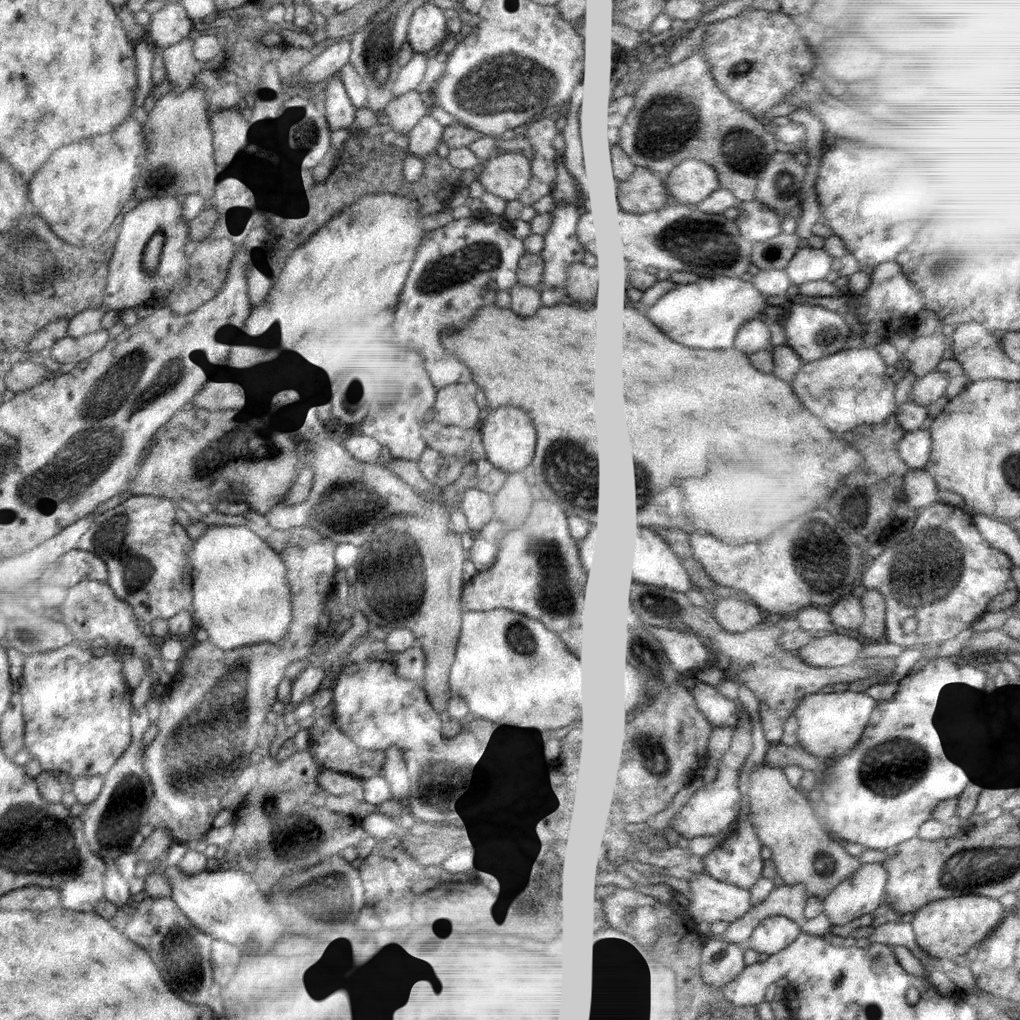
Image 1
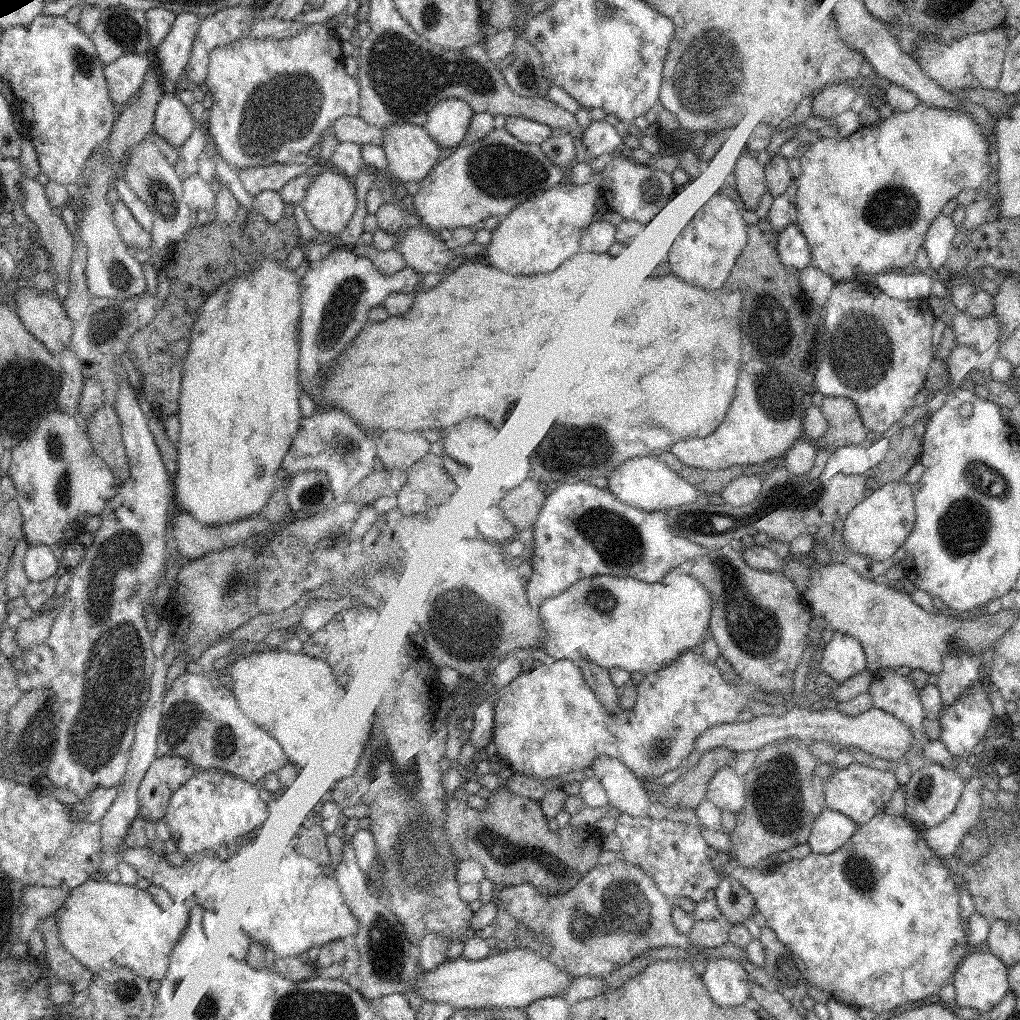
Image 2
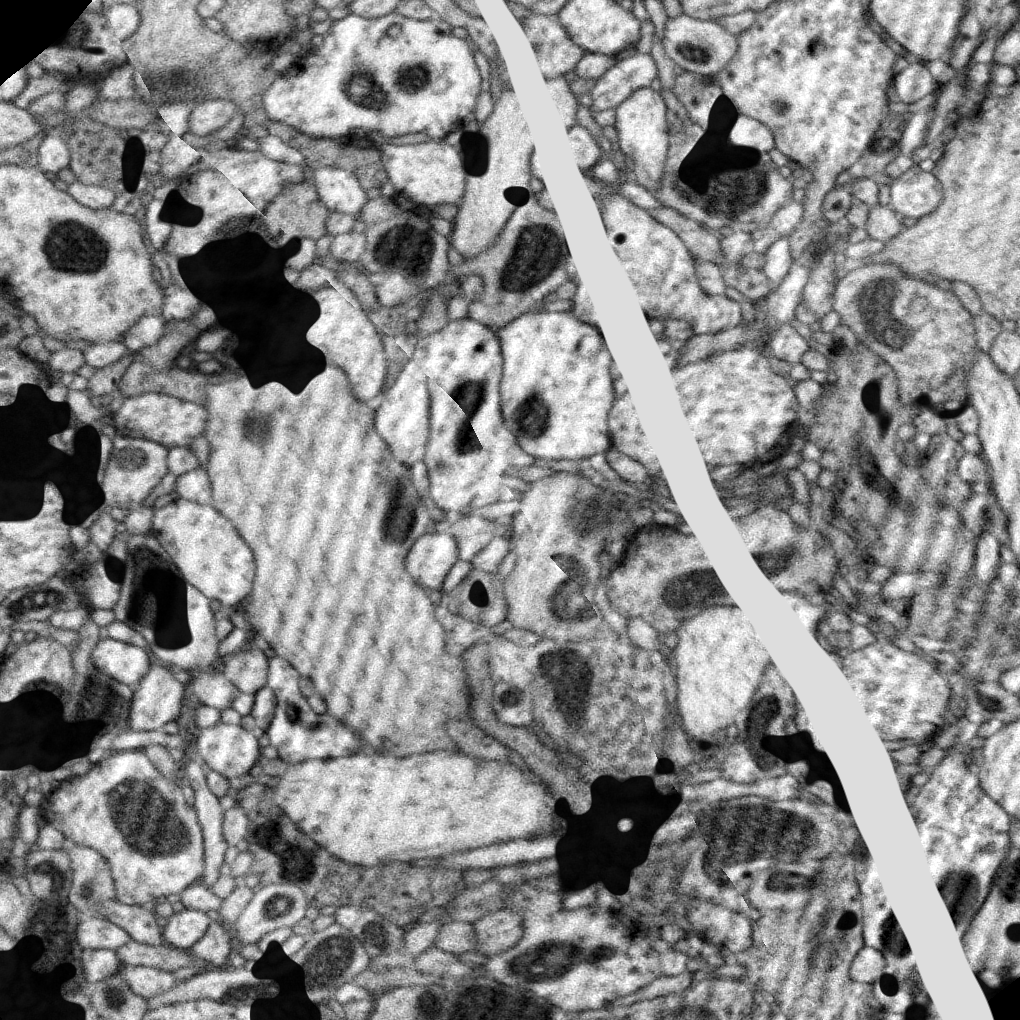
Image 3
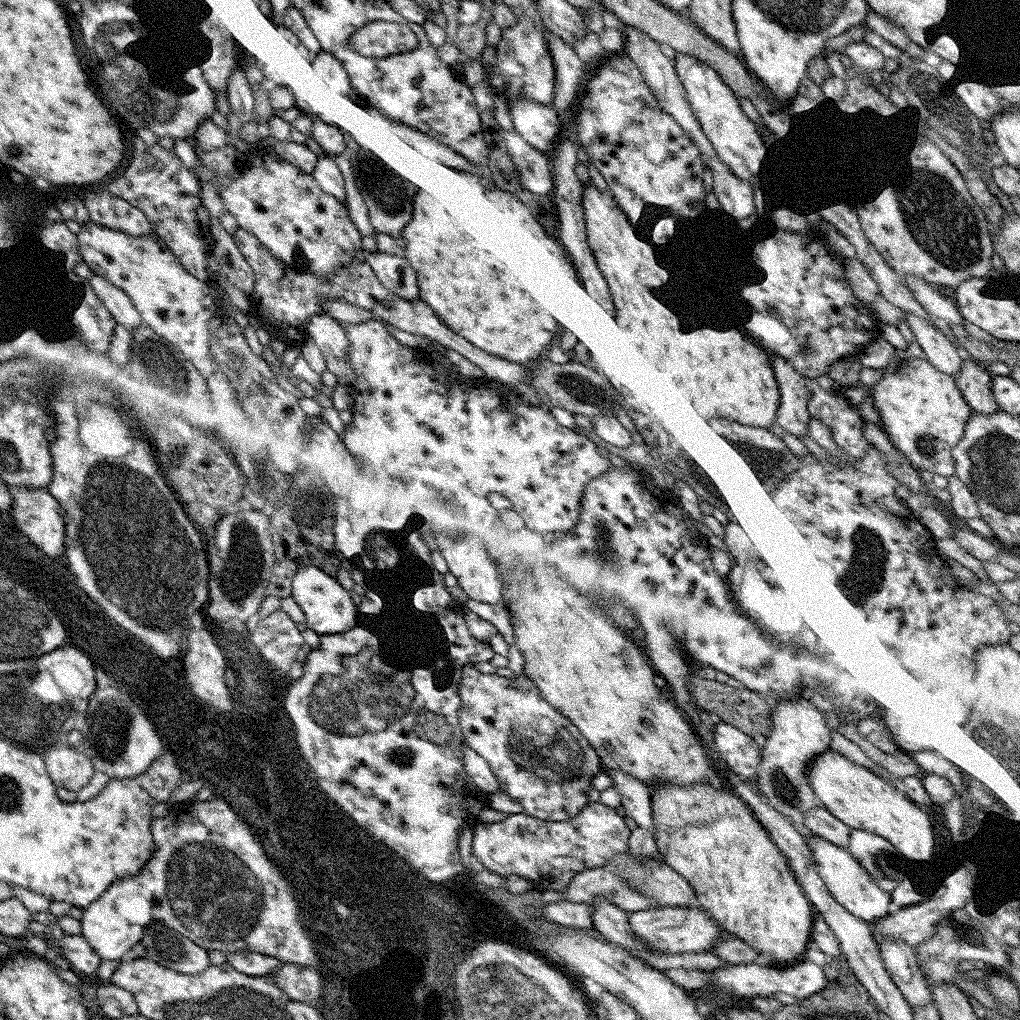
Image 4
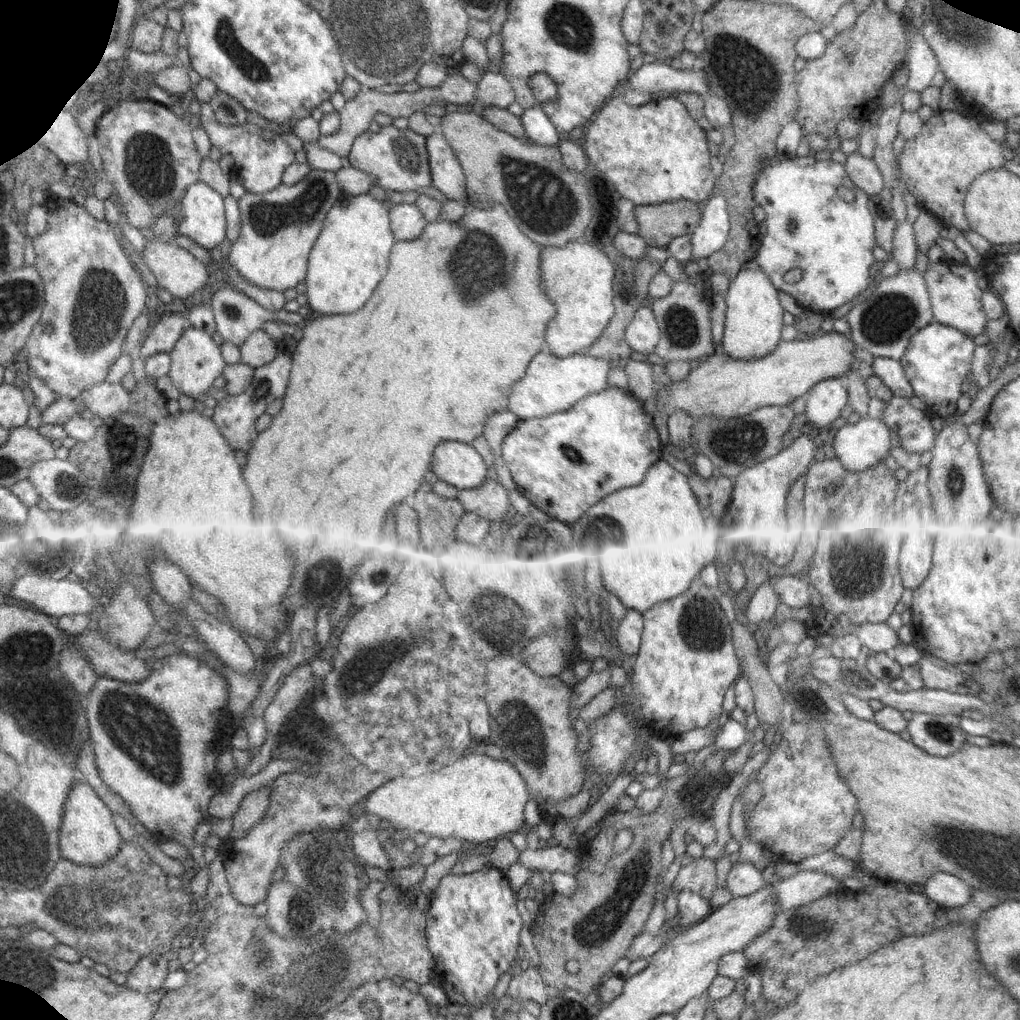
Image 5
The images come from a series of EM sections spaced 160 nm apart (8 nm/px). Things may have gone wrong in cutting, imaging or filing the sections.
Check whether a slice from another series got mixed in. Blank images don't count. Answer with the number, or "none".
4

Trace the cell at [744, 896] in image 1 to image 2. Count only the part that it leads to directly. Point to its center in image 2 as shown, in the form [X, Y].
[888, 737]

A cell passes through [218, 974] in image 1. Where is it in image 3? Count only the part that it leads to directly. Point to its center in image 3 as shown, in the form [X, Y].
[1006, 354]

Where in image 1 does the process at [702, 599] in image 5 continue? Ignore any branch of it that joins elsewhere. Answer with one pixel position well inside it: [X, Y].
[456, 778]

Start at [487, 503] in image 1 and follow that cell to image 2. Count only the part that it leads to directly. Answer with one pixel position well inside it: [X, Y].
[493, 524]

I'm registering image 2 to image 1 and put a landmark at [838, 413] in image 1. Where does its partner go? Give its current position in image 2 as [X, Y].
[720, 268]

